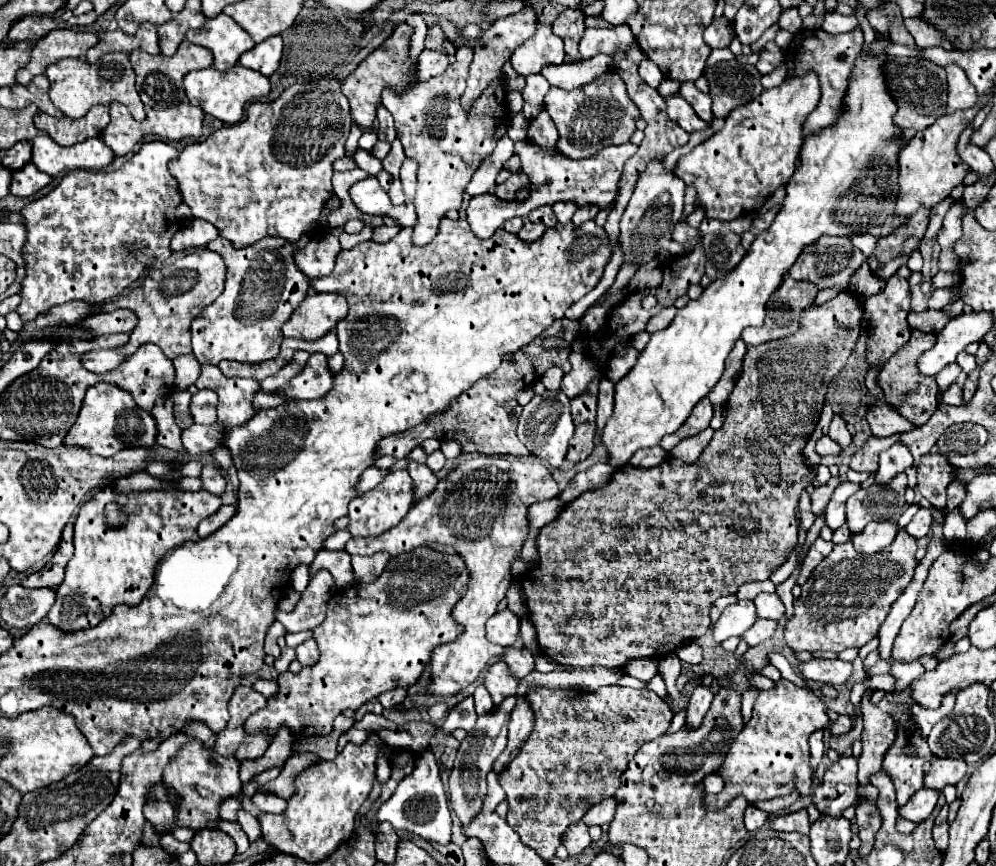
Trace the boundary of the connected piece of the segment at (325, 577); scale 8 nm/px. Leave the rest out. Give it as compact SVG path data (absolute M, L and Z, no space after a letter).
M321 569L302 593L302 599L296 603L294 611L284 613L276 609L275 619L286 627L286 631L292 633L314 629L316 623L322 623L322 617L326 615L326 603L332 596L329 594L334 594L335 591L332 575L328 570Z

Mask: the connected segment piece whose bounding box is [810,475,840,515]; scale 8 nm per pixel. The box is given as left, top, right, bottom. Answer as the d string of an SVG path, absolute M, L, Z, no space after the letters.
M838 475L838 477L832 477L826 485L818 487L818 489L810 495L810 499L812 499L812 513L814 513L814 515L820 515L820 513L826 511L828 501L830 501L830 495L832 495L832 491L838 487L838 483L840 483L840 475Z

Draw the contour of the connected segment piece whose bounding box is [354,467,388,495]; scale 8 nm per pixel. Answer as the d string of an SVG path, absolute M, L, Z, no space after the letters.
M368 467L368 469L360 475L358 483L354 485L356 495L362 495L362 493L370 491L372 487L376 487L376 485L382 481L382 475L386 475L386 473L388 473L388 471L380 471L380 469L376 469L376 467Z

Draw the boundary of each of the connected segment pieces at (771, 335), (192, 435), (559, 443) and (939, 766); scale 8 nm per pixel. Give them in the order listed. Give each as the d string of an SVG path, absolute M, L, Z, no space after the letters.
M790 275L784 277L782 285L768 299L768 315L762 327L746 327L742 339L748 345L760 345L770 339L786 337L798 329L798 319L802 309L810 307L818 287L806 281L794 281Z
M214 423L210 427L192 425L190 429L182 431L182 445L188 457L194 457L218 447L222 443L222 437L224 437L224 427L220 427L220 423Z
M546 389L544 395L534 395L532 401L522 409L520 421L518 421L518 439L528 447L528 451L536 457L540 457L542 461L548 461L552 467L560 467L566 451L568 451L568 441L574 435L574 423L572 423L572 415L570 415L570 399L566 397L566 393L552 391Z
M936 757L930 765L928 775L924 777L926 787L944 787L944 785L956 785L966 775L966 761L964 759L952 759L952 757Z

